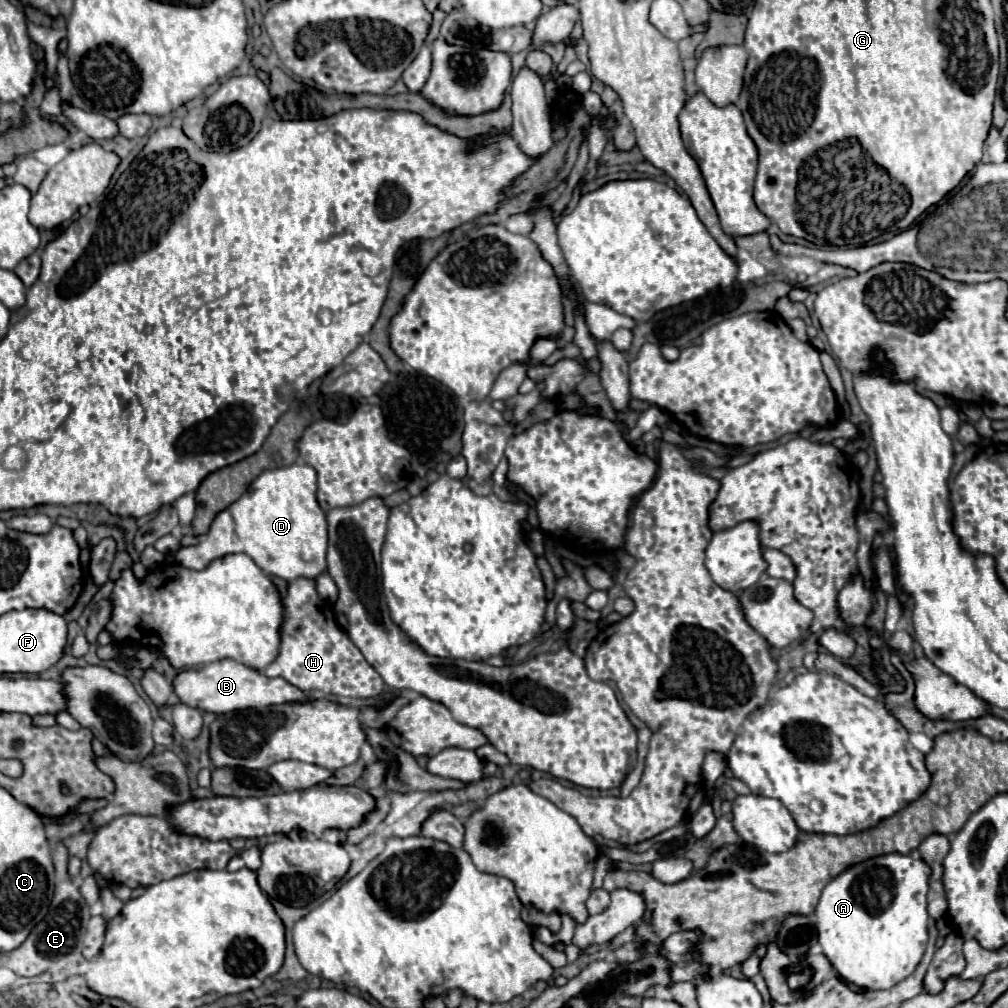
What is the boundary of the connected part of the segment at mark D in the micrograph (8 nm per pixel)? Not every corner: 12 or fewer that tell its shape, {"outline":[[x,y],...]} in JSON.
{"outline":[[310,465],[264,471],[176,561],[228,553],[292,581],[326,569]]}

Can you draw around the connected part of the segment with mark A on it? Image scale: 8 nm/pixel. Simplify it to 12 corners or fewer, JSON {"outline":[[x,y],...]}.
{"outline":[[886,853],[848,867],[816,907],[844,981],[916,971],[930,867]]}

